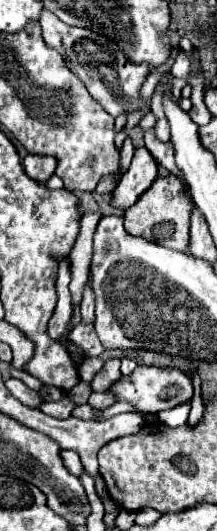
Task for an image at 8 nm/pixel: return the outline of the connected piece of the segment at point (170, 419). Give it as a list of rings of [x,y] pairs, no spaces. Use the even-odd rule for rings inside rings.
[[[186,403],[186,405],[174,407],[172,411],[161,411],[158,414],[158,420],[169,427],[179,427],[181,425],[186,425],[188,413],[190,413],[190,405]]]

